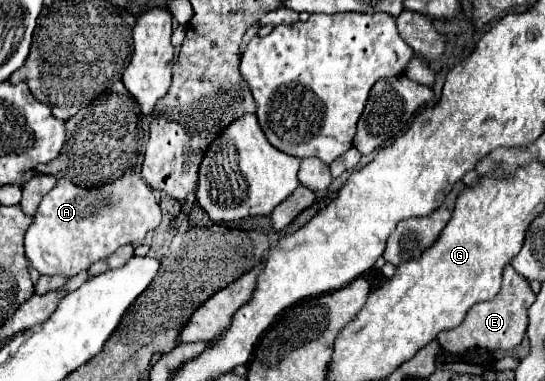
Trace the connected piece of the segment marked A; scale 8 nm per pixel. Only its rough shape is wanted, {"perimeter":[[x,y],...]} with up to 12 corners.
{"perimeter":[[135,172],[95,188],[59,178],[25,254],[71,278],[159,224]]}

